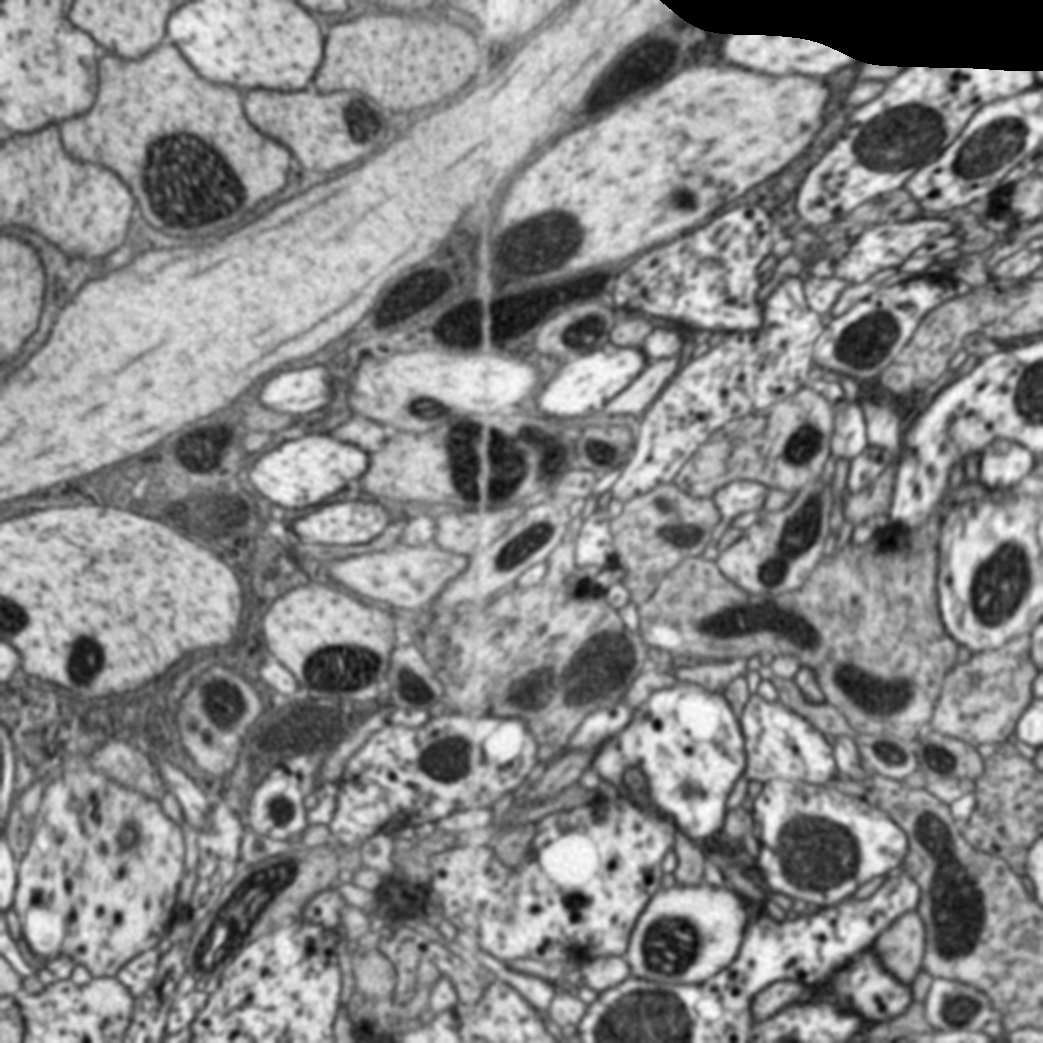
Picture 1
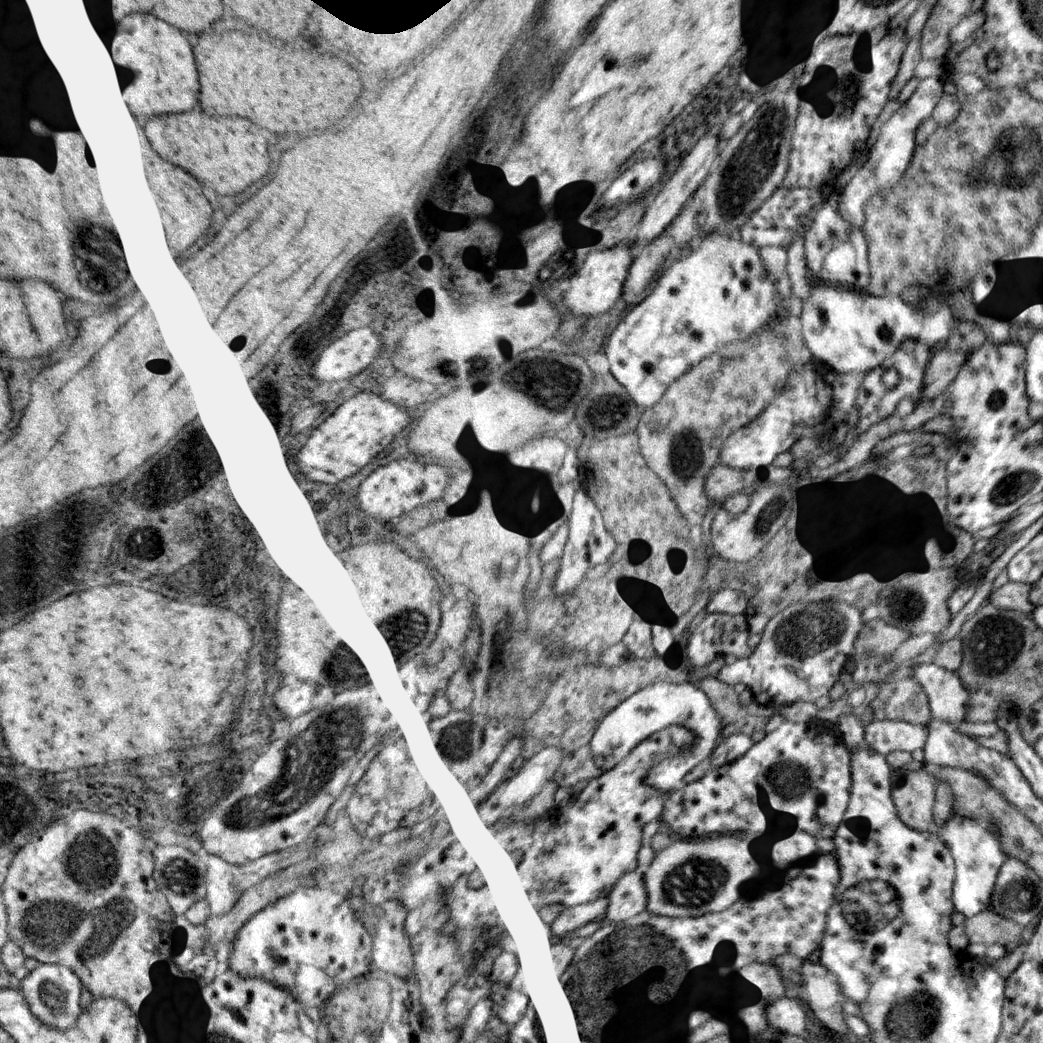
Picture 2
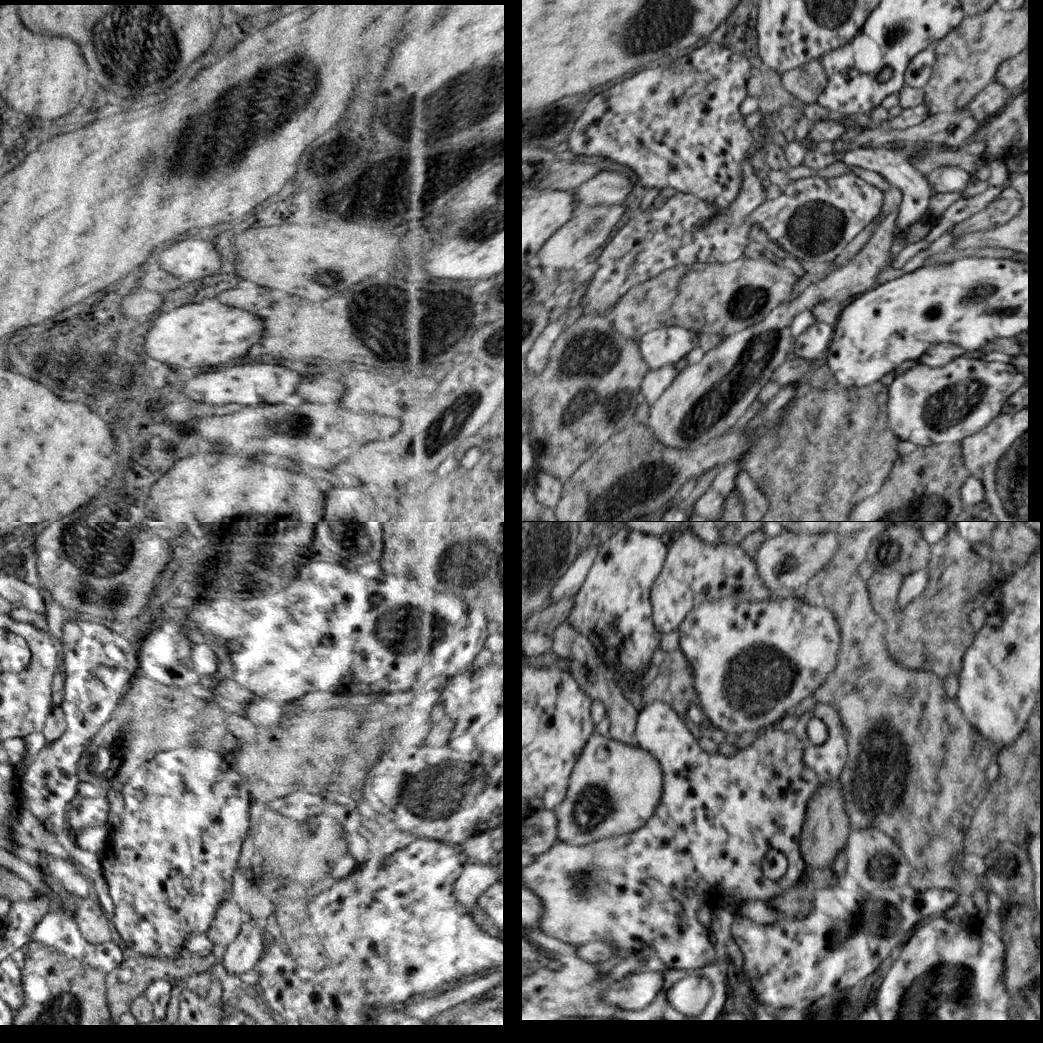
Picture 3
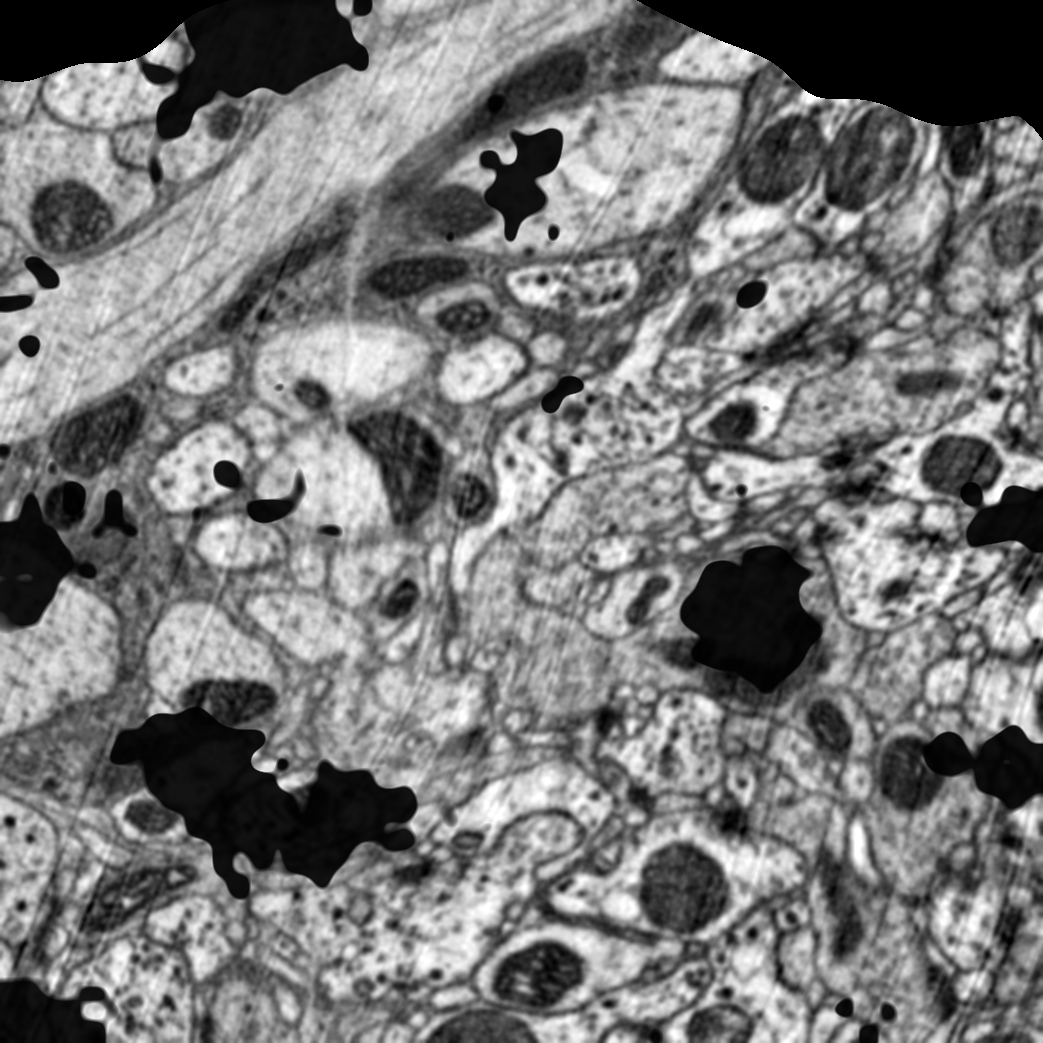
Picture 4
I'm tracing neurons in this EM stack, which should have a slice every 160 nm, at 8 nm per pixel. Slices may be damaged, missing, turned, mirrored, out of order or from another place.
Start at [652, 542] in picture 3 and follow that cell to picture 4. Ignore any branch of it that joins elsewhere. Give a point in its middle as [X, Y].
[555, 785]

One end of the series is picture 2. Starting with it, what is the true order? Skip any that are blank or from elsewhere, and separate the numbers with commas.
2, 4, 1, 3

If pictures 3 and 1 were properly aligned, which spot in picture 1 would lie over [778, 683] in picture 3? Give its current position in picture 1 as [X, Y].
[852, 855]

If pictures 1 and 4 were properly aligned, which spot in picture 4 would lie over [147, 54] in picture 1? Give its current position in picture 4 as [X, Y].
[26, 101]

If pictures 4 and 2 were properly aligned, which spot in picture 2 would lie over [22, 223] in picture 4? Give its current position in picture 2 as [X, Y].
[53, 251]

